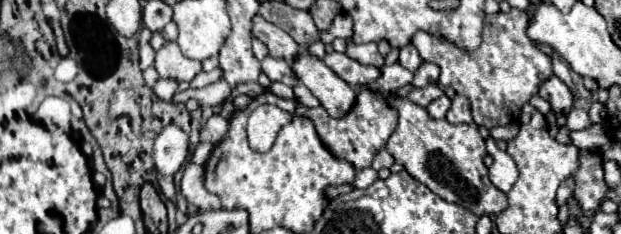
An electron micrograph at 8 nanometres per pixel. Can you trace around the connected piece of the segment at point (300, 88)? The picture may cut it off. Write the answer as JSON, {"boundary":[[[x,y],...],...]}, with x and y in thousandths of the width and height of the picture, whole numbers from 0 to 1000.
{"boundary":[[[480,355],[473,372],[473,406],[477,406],[477,432],[486,440],[490,457],[515,457],[515,432],[502,406],[502,389],[496,389],[496,372],[490,372],[486,355]]]}

